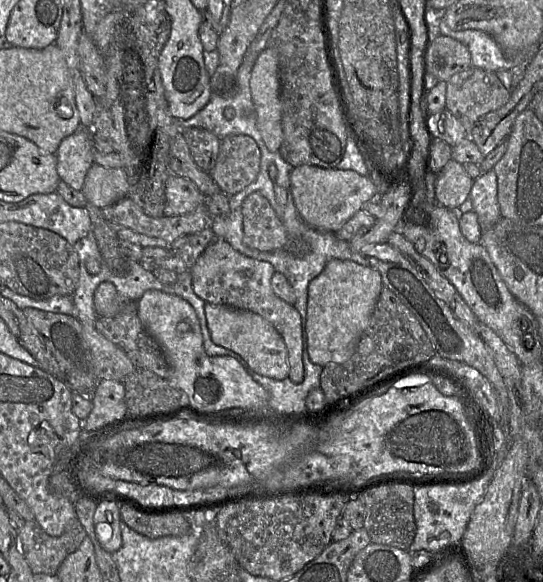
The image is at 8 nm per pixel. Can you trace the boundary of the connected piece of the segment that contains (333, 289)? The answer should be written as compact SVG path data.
M331 259L322 272L308 286L306 332L310 360L322 367L340 364L354 354L357 344L366 330L382 289L380 273L351 260Z

